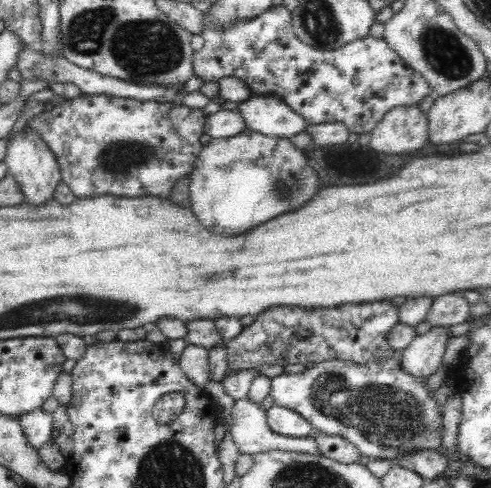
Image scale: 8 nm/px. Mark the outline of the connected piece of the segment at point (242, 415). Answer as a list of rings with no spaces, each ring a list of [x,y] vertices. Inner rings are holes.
[[[247,397],[236,401],[230,412],[230,434],[242,454],[259,455],[275,450],[322,455],[314,434],[304,440],[277,435],[266,424],[266,411]]]

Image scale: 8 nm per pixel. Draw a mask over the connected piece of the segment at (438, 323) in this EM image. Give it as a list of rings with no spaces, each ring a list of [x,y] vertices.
[[[458,293],[437,296],[433,300],[426,320],[433,327],[450,327],[466,322],[469,316],[469,302]]]

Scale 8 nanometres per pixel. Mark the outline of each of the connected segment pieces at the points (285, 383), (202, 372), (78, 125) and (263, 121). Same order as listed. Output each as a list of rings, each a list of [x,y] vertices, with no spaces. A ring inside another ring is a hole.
[[[400,356],[389,361],[372,361],[363,365],[341,360],[327,360],[315,363],[314,367],[302,373],[282,373],[269,379],[269,395],[274,400],[274,405],[300,413],[315,432],[348,439],[357,446],[361,456],[392,460],[396,456],[402,456],[404,452],[412,452],[413,449],[440,448],[442,415],[438,404],[434,398],[429,398],[424,379],[414,379],[400,369]]]
[[[187,343],[179,359],[180,369],[188,381],[194,383],[200,390],[206,391],[206,386],[214,381],[210,372],[208,351],[200,345]]]
[[[88,95],[56,105],[50,112],[41,112],[26,124],[24,131],[34,131],[50,148],[60,168],[62,181],[77,199],[102,195],[142,197],[152,195],[166,199],[174,184],[192,173],[192,161],[203,148],[199,137],[204,135],[205,118],[200,109],[190,110],[180,102],[157,103],[118,98],[109,95]]]
[[[250,97],[238,103],[236,112],[244,120],[246,130],[263,136],[288,138],[292,140],[307,128],[304,118],[293,112],[280,97]]]

